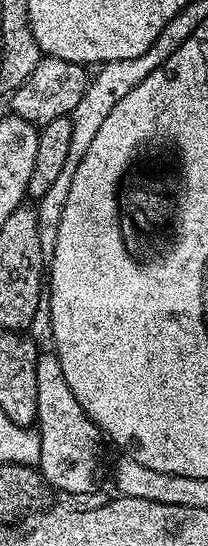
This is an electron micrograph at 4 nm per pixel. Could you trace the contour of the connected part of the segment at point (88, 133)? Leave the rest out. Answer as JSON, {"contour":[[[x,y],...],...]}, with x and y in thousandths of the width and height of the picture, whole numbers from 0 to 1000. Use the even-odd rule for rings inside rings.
{"contour":[[[784,51],[774,62],[755,66],[736,84],[716,84],[692,99],[663,101],[654,106],[553,108],[543,114],[490,119],[462,132],[457,139],[433,145],[418,156],[413,168],[399,174],[404,185],[433,183],[466,194],[486,194],[495,201],[481,205],[433,205],[418,194],[380,192],[341,205],[341,229],[351,231],[351,247],[337,260],[332,286],[317,291],[313,306],[293,311],[288,324],[236,341],[231,353],[212,355],[178,370],[173,388],[183,392],[183,418],[207,430],[212,445],[260,445],[269,436],[269,418],[284,412],[293,392],[308,388],[313,364],[327,363],[332,342],[346,341],[351,319],[365,315],[365,306],[389,289],[404,288],[404,278],[428,271],[433,260],[447,260],[447,251],[466,245],[466,238],[486,234],[490,223],[505,223],[519,205],[601,179],[630,165],[697,143],[740,137],[784,119],[788,112],[813,106],[813,99],[841,92],[837,71],[813,70],[813,60],[798,51]],[[774,77],[813,77],[822,88],[774,92],[764,81]]]}

